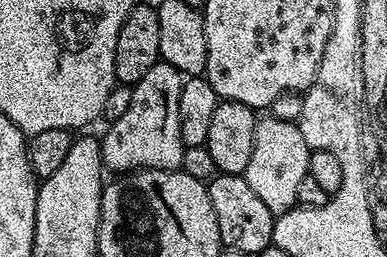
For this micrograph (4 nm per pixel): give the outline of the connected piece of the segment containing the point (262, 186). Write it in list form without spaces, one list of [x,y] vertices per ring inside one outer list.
[[[262,117],[256,123],[253,150],[244,177],[247,185],[274,216],[291,211],[296,205],[298,185],[308,175],[312,150],[301,136],[297,123]]]

